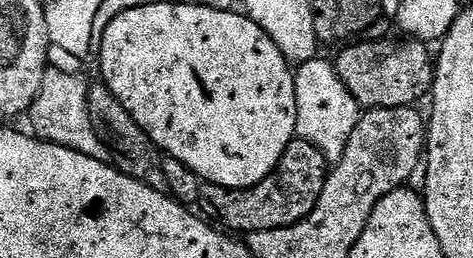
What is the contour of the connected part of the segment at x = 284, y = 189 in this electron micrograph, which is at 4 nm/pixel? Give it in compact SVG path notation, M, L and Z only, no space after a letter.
M297 137L284 151L280 164L272 170L272 174L267 175L258 185L245 187L243 191L231 191L229 187L201 182L198 211L205 220L215 221L221 228L232 233L292 227L318 205L329 170L328 158L314 145Z

